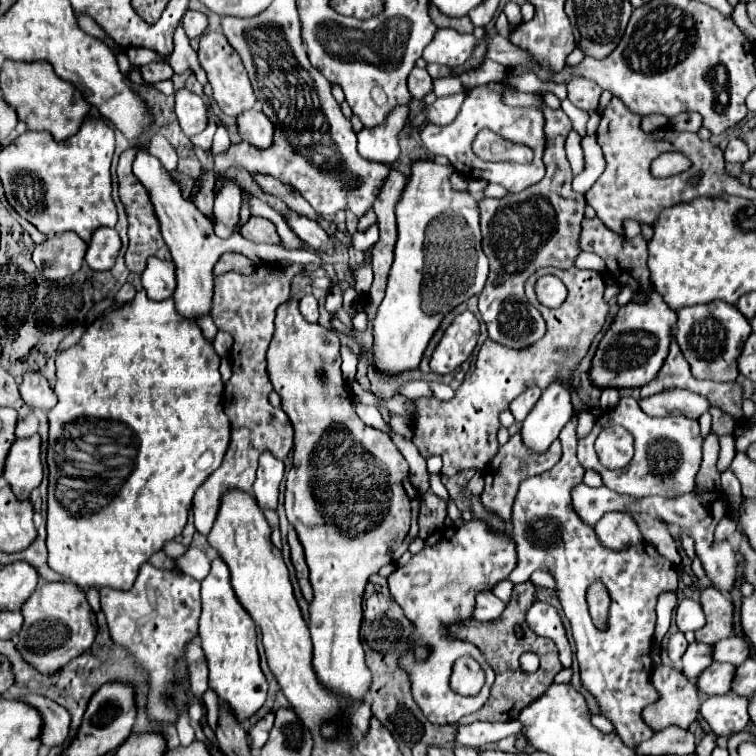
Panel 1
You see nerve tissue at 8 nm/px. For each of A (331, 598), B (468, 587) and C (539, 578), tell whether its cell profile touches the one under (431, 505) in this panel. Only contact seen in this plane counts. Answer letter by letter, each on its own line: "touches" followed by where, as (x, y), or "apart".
A: touches (417, 523)
B: touches (433, 533)
C: apart

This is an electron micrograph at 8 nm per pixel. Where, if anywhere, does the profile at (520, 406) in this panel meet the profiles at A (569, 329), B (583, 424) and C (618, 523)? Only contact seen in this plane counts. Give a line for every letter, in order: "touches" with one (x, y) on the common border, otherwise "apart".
A: touches (523, 391)
B: apart
C: apart

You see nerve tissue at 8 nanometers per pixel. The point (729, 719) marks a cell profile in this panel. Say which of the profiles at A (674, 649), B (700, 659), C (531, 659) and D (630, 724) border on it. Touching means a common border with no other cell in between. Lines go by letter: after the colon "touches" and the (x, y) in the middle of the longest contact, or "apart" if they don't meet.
A: apart
B: apart
C: apart
D: apart

